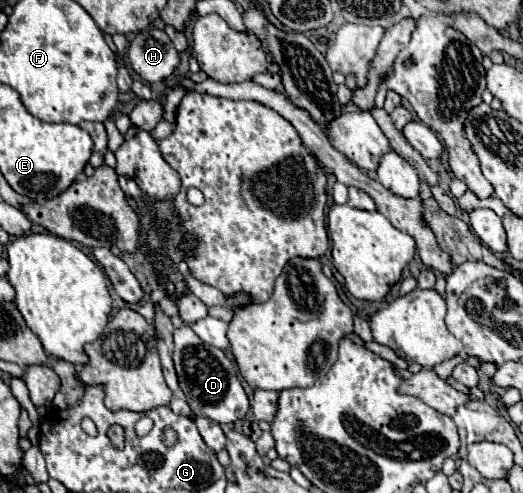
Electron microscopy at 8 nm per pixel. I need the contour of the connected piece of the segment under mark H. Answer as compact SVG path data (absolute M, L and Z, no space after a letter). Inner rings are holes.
M159 28L139 32L127 50L127 58L131 68L151 84L169 78L179 64L179 52Z

